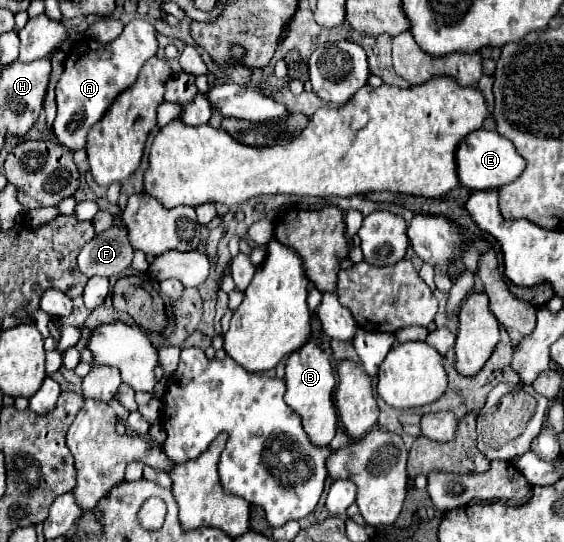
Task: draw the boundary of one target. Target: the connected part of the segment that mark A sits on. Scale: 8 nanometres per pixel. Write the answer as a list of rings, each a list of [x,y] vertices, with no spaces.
[[[132,19],[124,27],[124,31],[108,45],[98,43],[94,39],[78,41],[72,53],[68,55],[64,63],[64,73],[56,85],[58,115],[52,127],[60,145],[64,145],[70,151],[84,149],[88,129],[94,123],[98,123],[98,119],[102,119],[108,105],[116,99],[116,95],[136,81],[140,67],[146,63],[146,59],[154,57],[156,51],[158,51],[156,31],[144,19]]]

